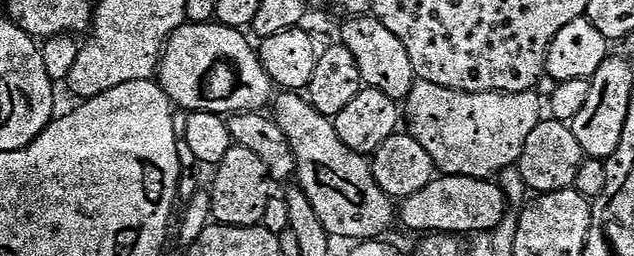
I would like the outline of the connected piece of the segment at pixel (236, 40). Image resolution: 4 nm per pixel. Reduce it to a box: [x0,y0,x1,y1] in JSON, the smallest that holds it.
[156,23,276,115]

